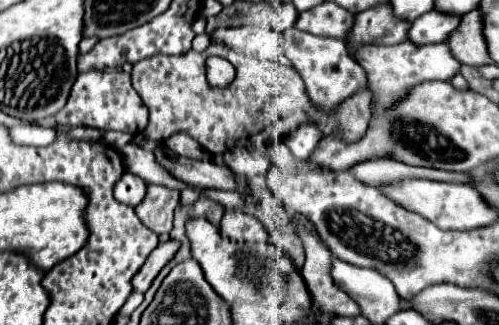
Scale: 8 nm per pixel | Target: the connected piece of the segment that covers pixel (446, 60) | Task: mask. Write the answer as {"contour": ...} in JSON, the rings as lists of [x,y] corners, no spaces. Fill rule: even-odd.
{"contour":[[[400,42],[392,46],[358,46],[354,50],[354,60],[366,70],[370,90],[374,92],[374,104],[376,108],[388,108],[394,102],[398,102],[404,92],[420,82],[426,80],[450,80],[460,72],[460,62],[452,56],[446,42],[428,44],[428,46],[416,46],[414,42]]]}

